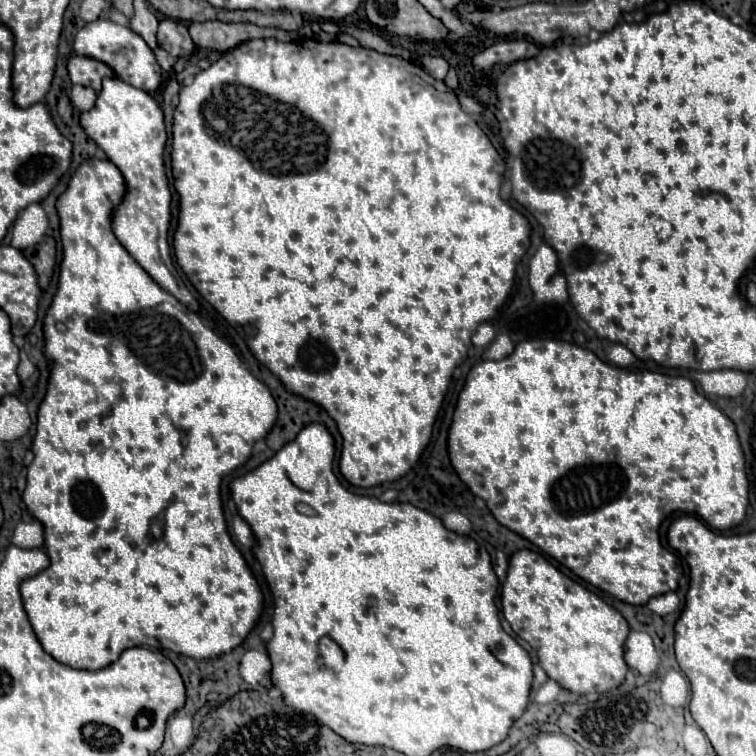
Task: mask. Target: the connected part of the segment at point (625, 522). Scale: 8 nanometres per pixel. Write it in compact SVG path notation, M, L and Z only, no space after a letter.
M524 340L504 360L482 360L470 370L466 384L458 396L452 426L448 432L448 456L460 480L472 490L474 496L486 502L486 506L502 526L530 540L534 546L556 558L588 584L628 604L646 604L652 596L666 594L678 588L680 560L662 548L658 536L660 522L670 512L684 510L702 518L716 530L728 530L744 520L748 508L748 478L744 472L744 454L738 442L736 428L718 408L714 408L702 394L696 392L692 380L648 370L630 372L624 368L616 368L602 362L594 352L560 340Z

